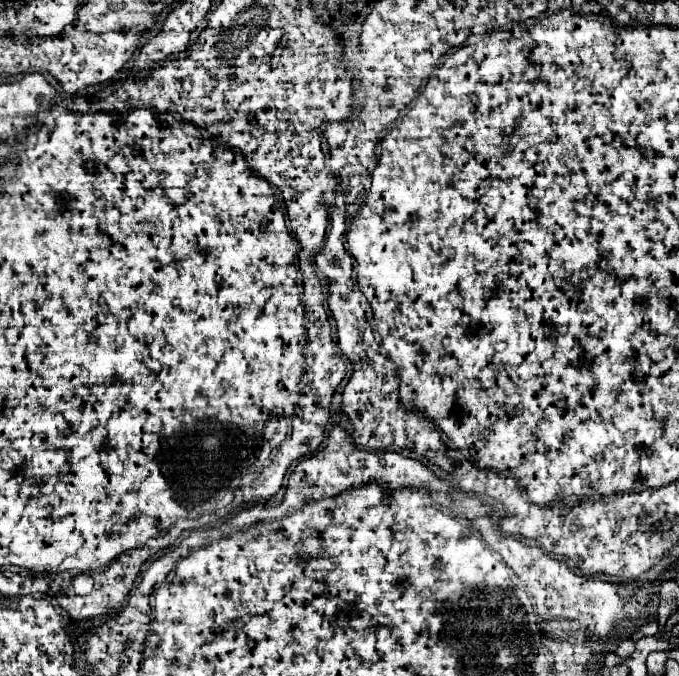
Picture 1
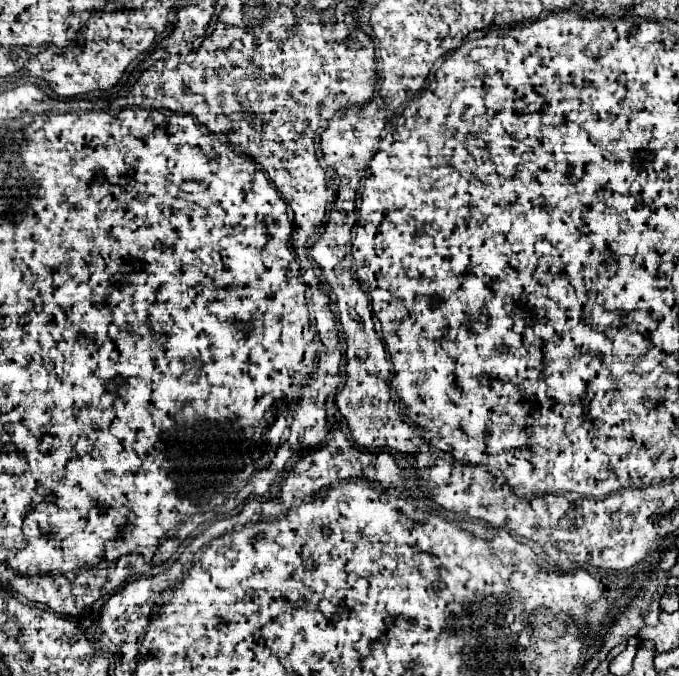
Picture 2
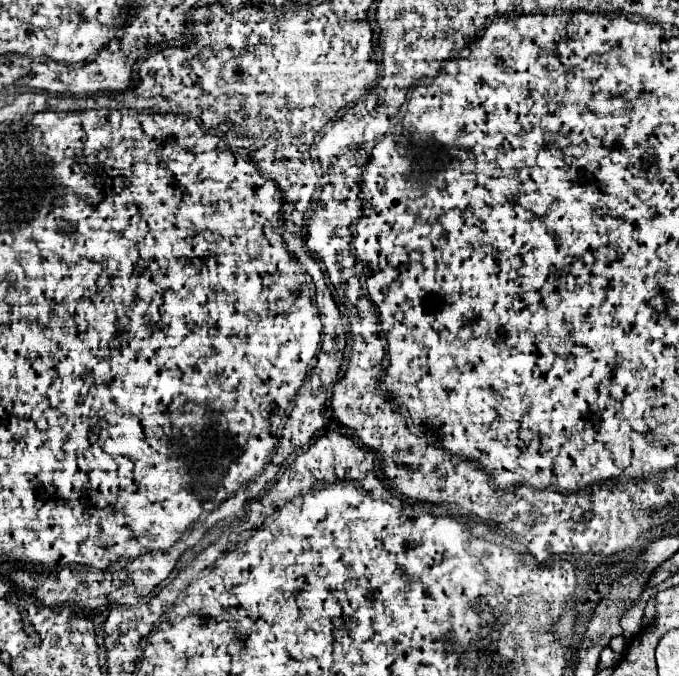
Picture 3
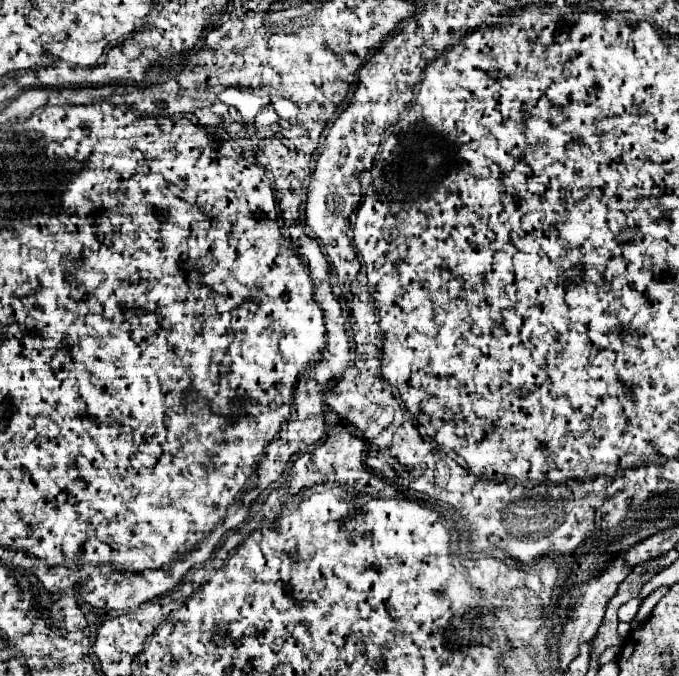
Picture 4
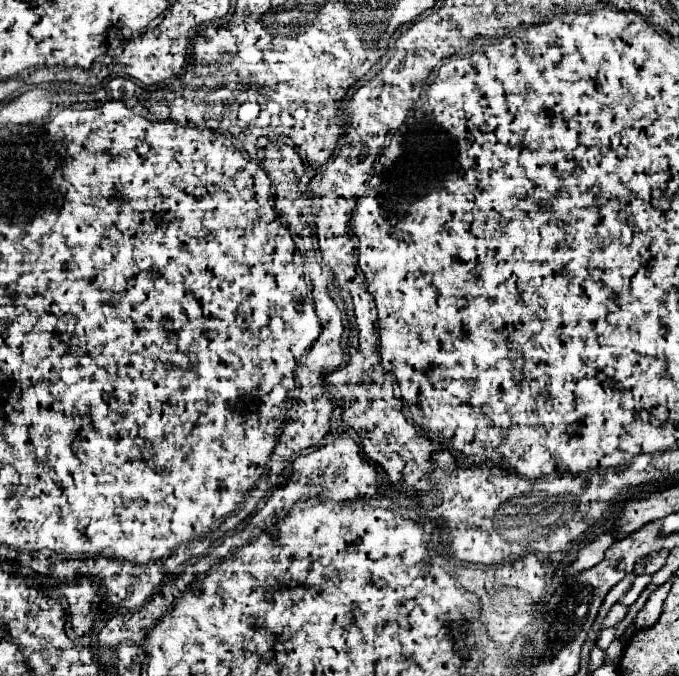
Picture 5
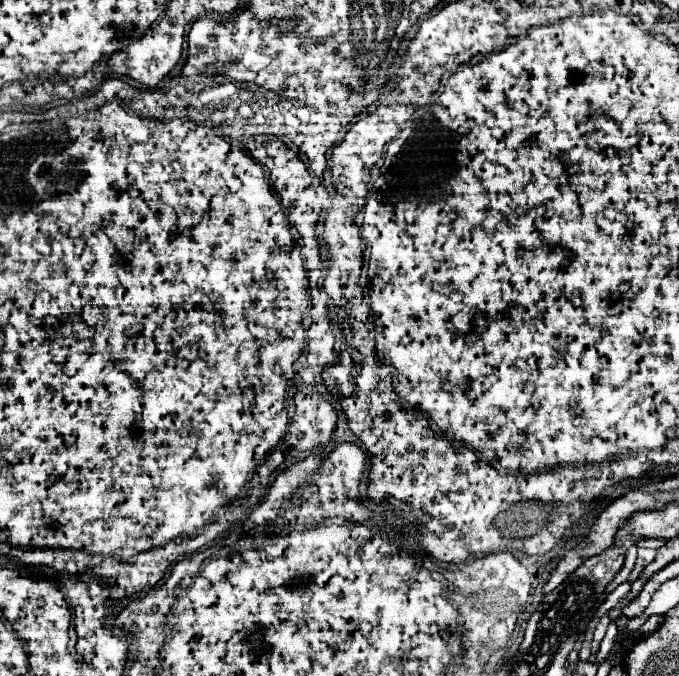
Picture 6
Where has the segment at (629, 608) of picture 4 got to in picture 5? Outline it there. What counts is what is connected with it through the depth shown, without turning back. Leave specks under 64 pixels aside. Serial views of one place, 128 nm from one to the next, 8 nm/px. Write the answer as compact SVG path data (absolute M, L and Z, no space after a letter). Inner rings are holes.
M614 604L614 606L610 608L610 612L606 614L606 618L604 618L604 622L602 622L602 628L616 626L616 624L626 616L626 612L628 612L626 606L622 606L622 604Z

